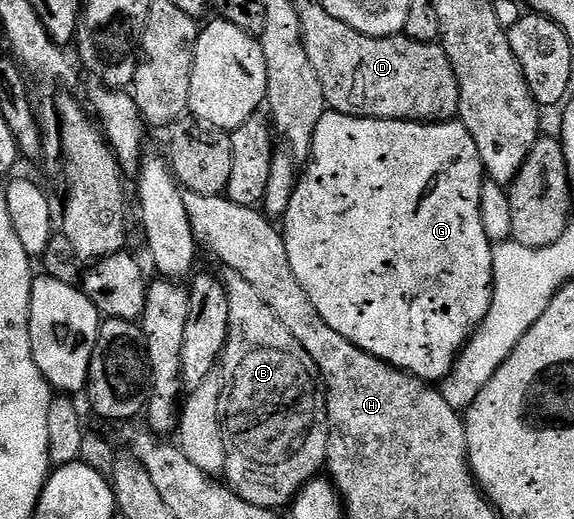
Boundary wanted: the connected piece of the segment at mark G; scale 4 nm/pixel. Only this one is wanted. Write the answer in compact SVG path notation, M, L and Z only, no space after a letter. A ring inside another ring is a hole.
M328 110L318 122L312 139L312 151L306 163L308 169L305 172L303 169L294 194L290 198L290 206L282 217L286 258L290 258L290 270L294 270L298 286L302 286L322 322L326 322L330 330L334 330L366 354L378 358L383 364L390 364L393 368L408 372L422 381L443 381L492 305L494 244L482 226L480 203L486 173L474 138L470 138L466 126L456 118L439 122L371 120L368 116L347 116L341 112Z

